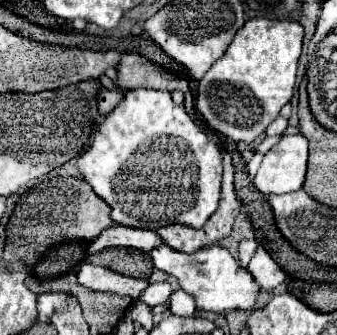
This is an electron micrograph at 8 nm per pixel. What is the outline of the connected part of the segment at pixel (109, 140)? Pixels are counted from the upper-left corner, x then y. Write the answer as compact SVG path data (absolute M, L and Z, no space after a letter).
M133 89L125 93L125 99L115 107L111 115L99 125L93 135L93 143L79 157L77 163L85 181L93 187L103 201L111 207L115 223L137 229L159 229L167 223L183 223L189 227L201 227L211 213L215 213L221 191L221 151L207 131L197 127L183 105L173 105L173 99L165 91Z

